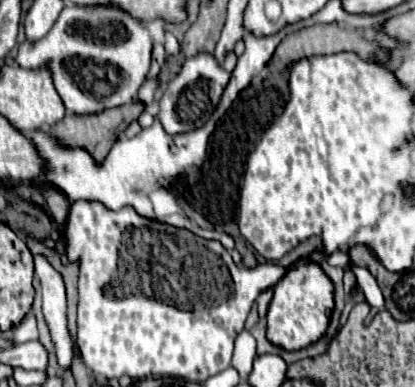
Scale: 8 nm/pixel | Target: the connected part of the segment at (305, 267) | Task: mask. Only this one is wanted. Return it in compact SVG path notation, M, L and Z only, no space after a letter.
M307 258L295 262L289 272L275 284L273 300L266 314L266 336L283 350L301 350L317 342L329 324L333 310L333 284L327 274Z

